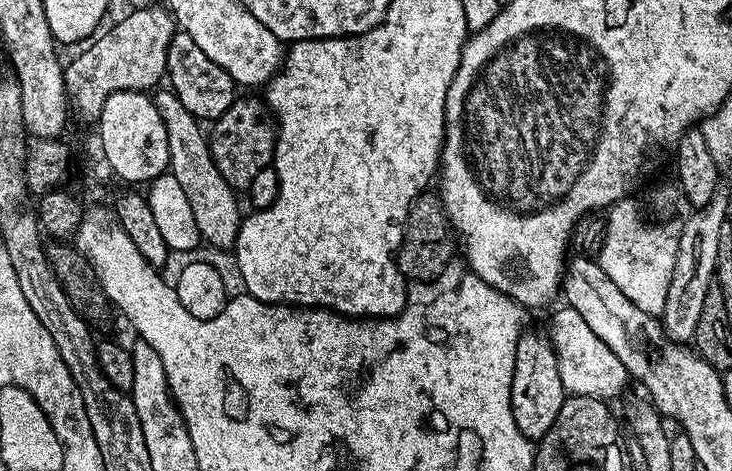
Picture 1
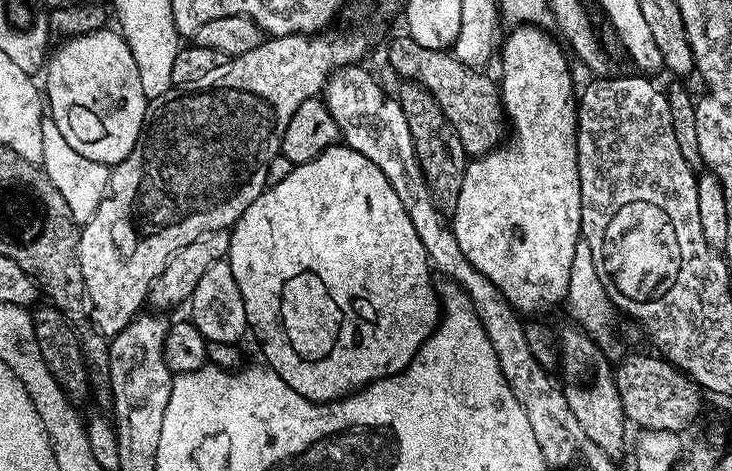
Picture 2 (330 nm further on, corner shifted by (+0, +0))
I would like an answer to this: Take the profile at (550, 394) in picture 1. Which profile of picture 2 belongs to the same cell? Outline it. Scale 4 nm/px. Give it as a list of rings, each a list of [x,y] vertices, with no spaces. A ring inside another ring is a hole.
[[[516,26],[511,31],[504,45],[498,48],[498,87],[510,125],[510,139],[486,155],[467,161],[458,202],[450,213],[450,227],[470,266],[494,284],[516,313],[532,318],[535,312],[567,301],[570,266],[574,266],[574,250],[582,238],[582,186],[576,153],[578,96],[575,91],[572,93],[572,74],[564,58],[565,49],[560,49],[543,27]]]

